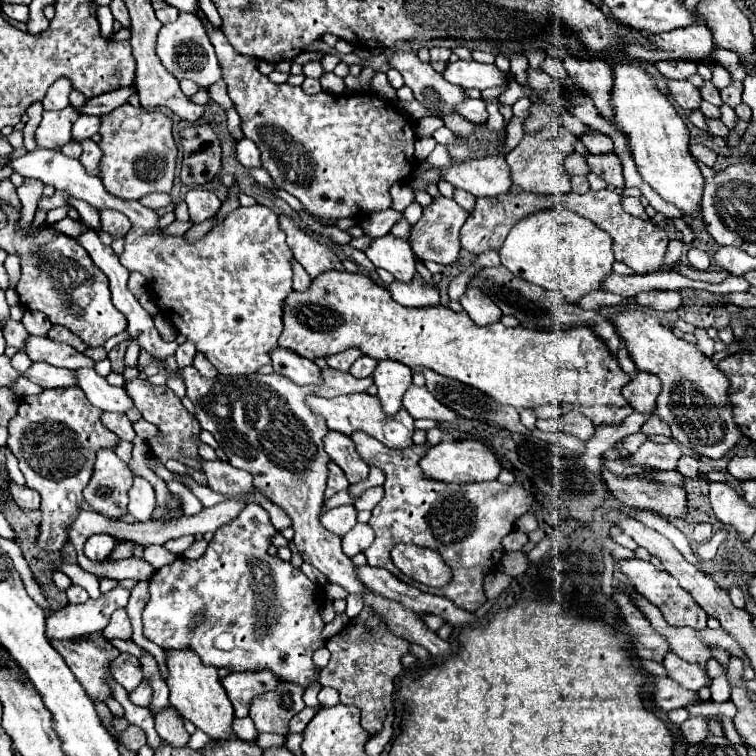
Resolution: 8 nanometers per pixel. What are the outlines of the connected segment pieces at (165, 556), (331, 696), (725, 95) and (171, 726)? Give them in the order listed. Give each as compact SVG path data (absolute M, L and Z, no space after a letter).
M153 545L153 547L147 547L147 549L145 549L145 555L143 555L143 557L145 557L155 569L161 569L161 567L173 563L175 559L179 559L181 555L173 555L173 553L169 553L165 547Z
M321 687L317 699L319 699L319 703L321 703L323 707L331 707L331 705L337 705L337 703L339 703L337 691L335 691L335 689L327 689L327 687Z
M733 81L731 85L723 87L719 93L721 93L721 99L723 99L723 103L727 103L727 105L731 105L731 107L737 107L737 105L741 103L743 83L741 83L741 81Z
M173 707L157 713L155 731L165 743L173 747L183 747L189 741L189 733L183 729L183 719Z

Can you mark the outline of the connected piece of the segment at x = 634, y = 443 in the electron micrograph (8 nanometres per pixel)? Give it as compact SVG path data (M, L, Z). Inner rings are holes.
M635 433L635 435L627 435L625 439L623 439L623 449L629 453L629 455L633 455L643 443L647 441L647 435L643 435L643 433Z

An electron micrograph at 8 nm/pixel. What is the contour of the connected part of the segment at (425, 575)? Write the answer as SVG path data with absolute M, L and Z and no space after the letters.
M395 545L391 549L391 557L401 573L423 585L441 587L451 581L449 565L433 549L417 545Z

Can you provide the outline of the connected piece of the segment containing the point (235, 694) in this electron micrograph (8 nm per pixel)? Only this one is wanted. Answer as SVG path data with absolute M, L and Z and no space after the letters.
M269 671L229 673L225 679L221 679L221 685L225 687L229 701L233 703L235 717L247 717L251 699L275 689L277 683L279 679Z

